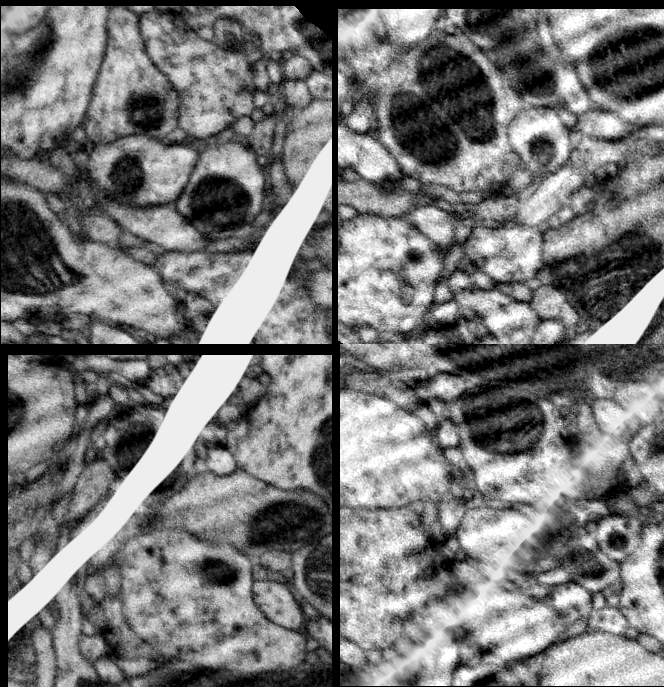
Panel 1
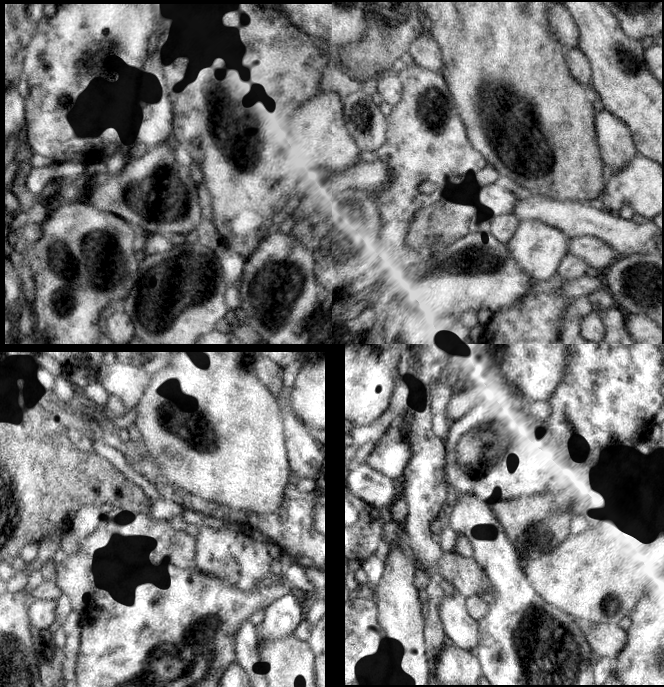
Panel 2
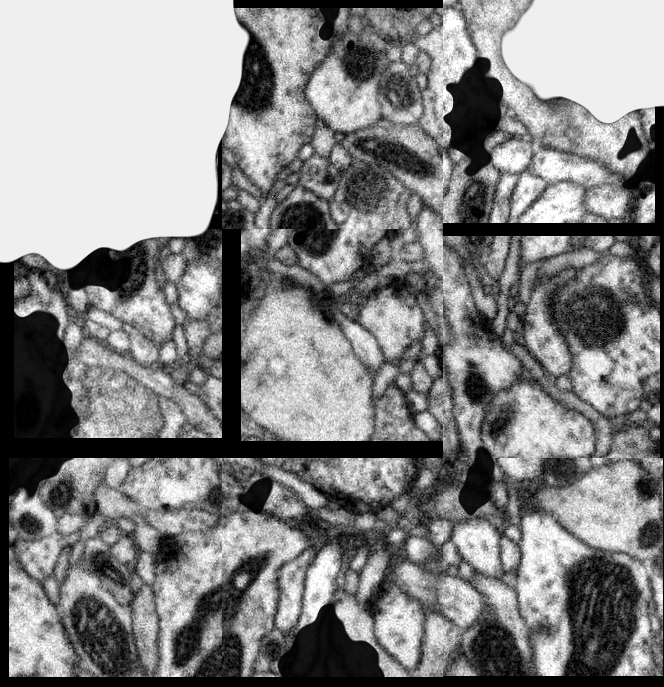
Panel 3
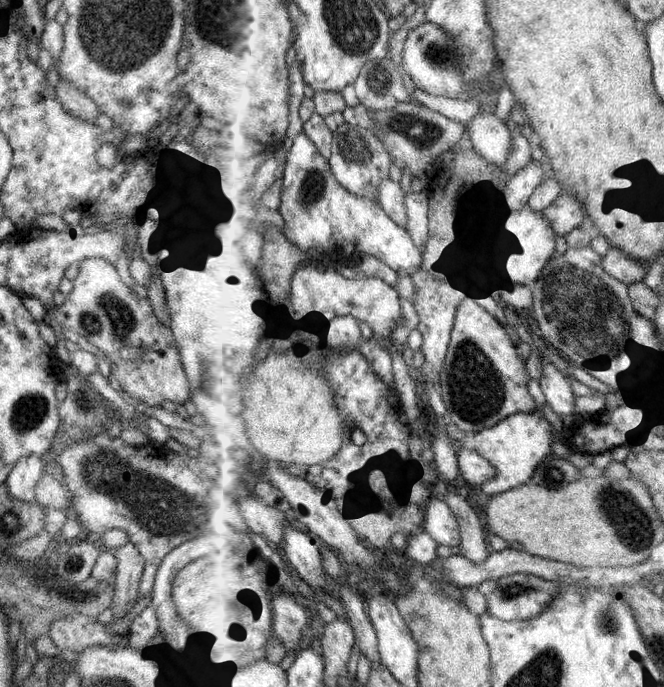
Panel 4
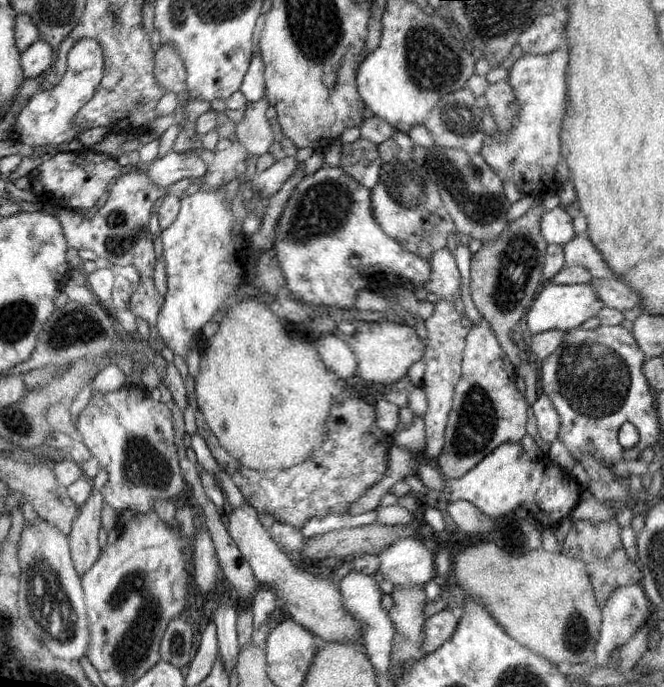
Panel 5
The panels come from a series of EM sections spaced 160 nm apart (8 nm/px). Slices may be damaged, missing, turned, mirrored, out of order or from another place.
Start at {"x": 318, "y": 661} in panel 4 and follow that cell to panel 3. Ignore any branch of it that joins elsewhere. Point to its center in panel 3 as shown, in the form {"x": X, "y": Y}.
{"x": 318, "y": 584}

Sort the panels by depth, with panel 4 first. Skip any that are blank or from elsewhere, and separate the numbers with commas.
4, 5, 3, 2, 1

